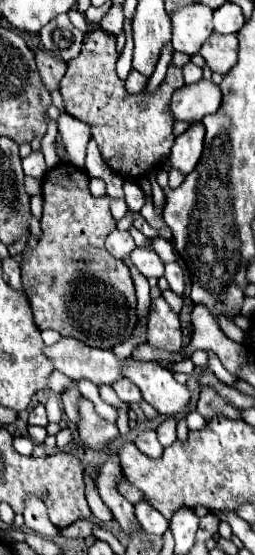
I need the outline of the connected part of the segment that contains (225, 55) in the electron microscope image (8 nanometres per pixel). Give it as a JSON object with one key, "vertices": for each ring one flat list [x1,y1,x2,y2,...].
{"vertices":[[211,33,209,39,203,43,201,47,201,55,207,63,207,67,213,73,221,73,225,75,237,59,237,37,235,35,219,35,219,33]]}

